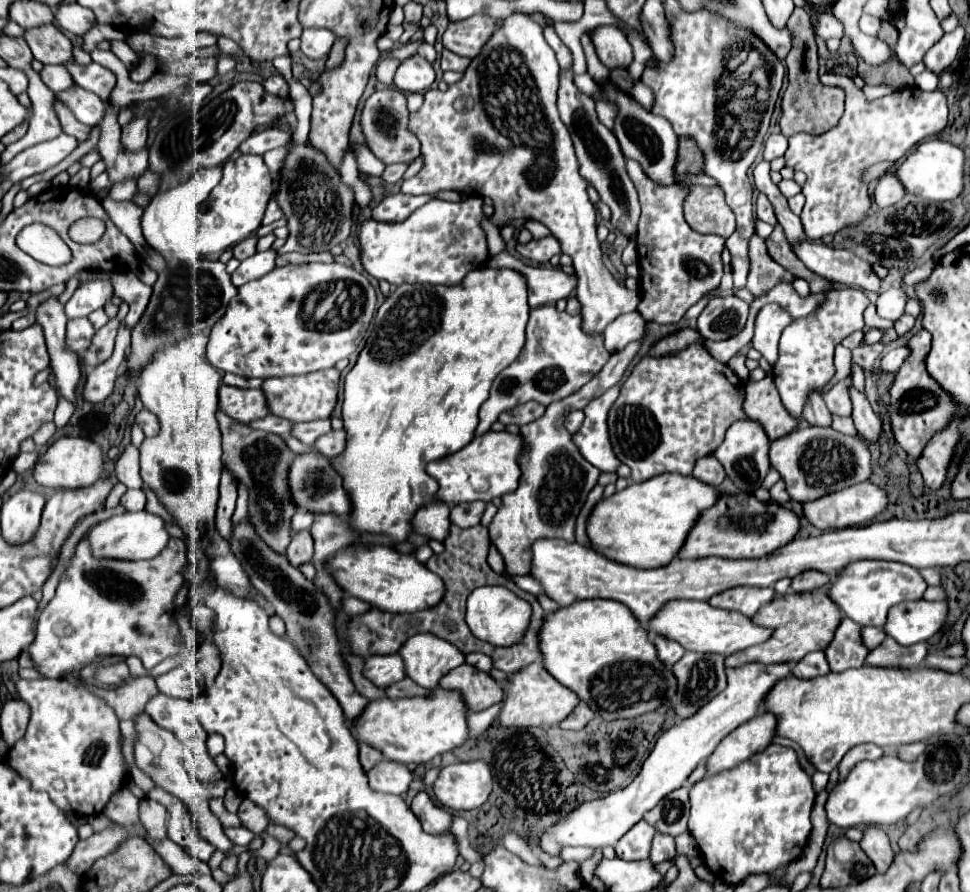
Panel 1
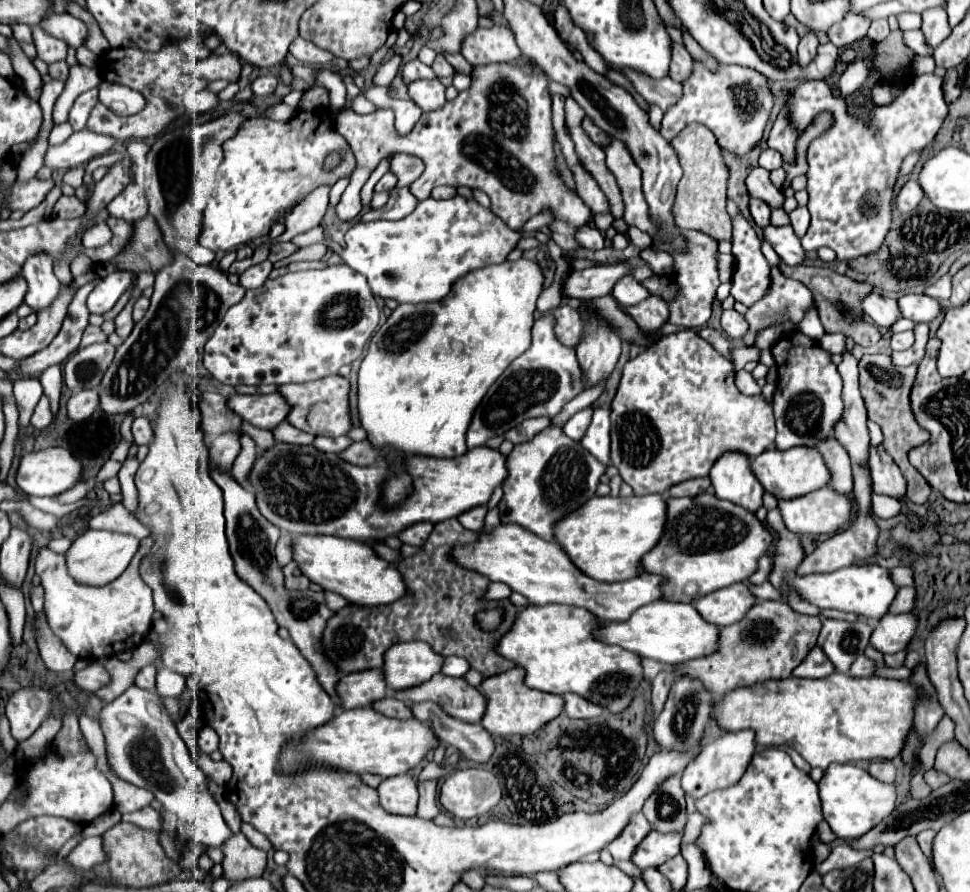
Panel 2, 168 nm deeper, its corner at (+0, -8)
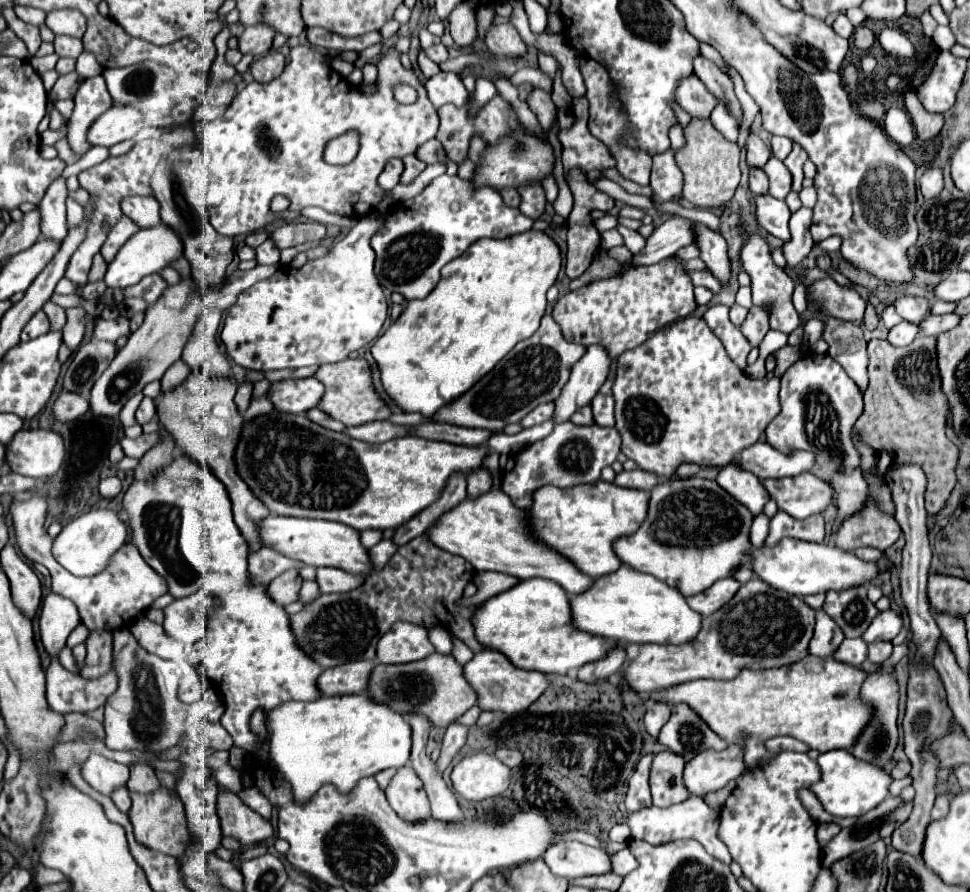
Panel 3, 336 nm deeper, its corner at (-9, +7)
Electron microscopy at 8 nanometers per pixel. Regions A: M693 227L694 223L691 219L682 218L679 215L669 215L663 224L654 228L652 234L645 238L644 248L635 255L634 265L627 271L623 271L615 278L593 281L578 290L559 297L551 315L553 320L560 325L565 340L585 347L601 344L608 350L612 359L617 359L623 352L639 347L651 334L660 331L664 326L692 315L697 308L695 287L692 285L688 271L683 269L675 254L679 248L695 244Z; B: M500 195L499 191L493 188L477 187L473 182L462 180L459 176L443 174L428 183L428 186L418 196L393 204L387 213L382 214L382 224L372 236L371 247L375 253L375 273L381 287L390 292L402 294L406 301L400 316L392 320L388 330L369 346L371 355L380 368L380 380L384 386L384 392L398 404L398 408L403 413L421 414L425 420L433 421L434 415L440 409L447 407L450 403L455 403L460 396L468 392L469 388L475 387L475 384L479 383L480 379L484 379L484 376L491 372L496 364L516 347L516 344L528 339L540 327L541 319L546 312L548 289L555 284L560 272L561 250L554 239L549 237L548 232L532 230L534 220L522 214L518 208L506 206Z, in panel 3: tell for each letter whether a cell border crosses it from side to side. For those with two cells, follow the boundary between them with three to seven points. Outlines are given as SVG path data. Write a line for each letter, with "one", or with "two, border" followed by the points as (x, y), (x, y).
A: two, border (674, 257), (671, 256), (647, 266), (641, 264), (633, 265)
B: two, border (531, 229), (501, 239), (481, 237), (442, 269), (440, 281), (424, 297), (406, 302)

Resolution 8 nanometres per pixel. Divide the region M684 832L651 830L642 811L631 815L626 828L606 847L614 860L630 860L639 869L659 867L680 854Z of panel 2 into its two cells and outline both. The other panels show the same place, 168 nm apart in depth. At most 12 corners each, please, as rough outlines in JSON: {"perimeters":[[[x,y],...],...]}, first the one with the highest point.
{"perimeters":[[[642,811],[606,847],[614,860],[630,860],[651,831]],[[648,831],[630,861],[641,870],[680,854],[683,831]]]}

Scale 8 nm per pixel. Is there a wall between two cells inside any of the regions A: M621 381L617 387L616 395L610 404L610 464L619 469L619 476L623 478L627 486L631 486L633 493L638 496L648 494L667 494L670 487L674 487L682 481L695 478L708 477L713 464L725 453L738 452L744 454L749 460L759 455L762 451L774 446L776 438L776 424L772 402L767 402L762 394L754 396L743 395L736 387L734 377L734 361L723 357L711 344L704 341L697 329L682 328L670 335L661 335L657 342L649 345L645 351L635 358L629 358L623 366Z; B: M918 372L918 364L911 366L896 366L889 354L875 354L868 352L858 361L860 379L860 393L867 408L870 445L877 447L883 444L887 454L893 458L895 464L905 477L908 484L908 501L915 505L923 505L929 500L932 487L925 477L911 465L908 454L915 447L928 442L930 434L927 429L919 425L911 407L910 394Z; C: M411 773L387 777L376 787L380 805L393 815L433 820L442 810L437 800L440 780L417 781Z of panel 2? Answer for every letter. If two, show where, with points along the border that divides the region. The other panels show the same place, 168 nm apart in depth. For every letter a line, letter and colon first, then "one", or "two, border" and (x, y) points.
A: one
B: two, border (868, 419), (872, 420), (880, 428), (883, 436), (882, 443)
C: two, border (417, 781), (417, 798), (416, 815)

